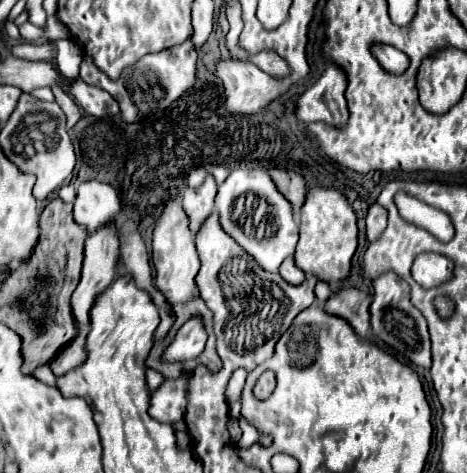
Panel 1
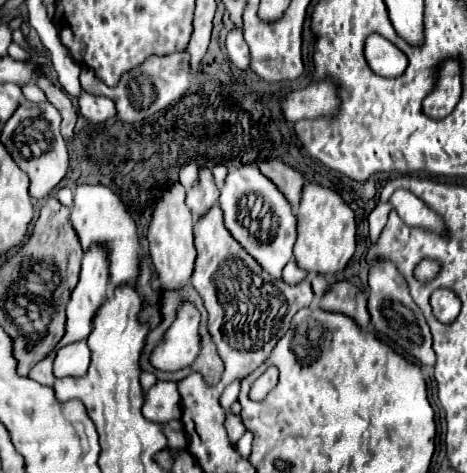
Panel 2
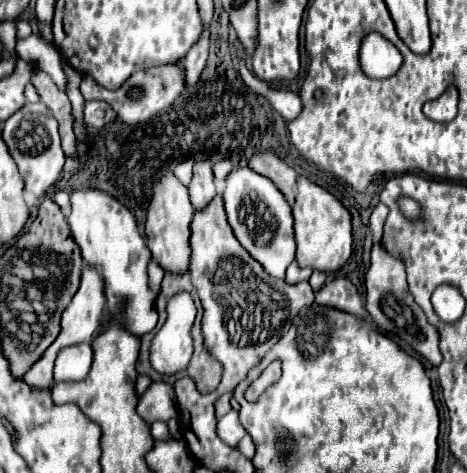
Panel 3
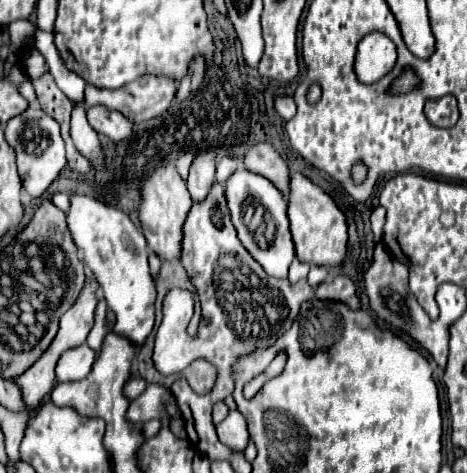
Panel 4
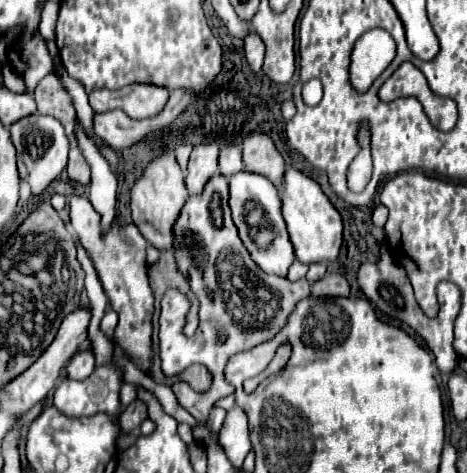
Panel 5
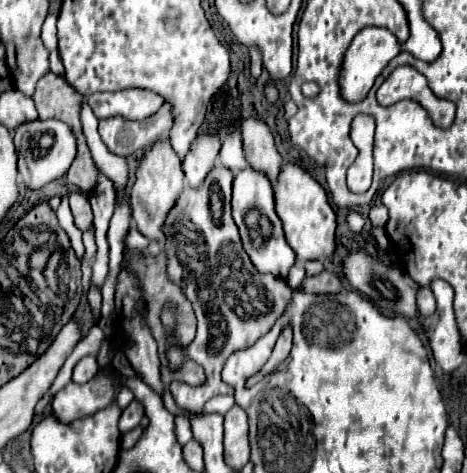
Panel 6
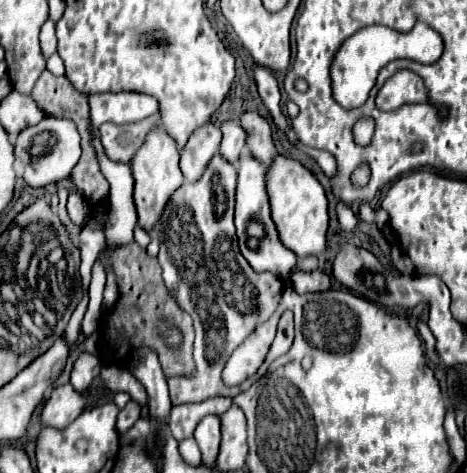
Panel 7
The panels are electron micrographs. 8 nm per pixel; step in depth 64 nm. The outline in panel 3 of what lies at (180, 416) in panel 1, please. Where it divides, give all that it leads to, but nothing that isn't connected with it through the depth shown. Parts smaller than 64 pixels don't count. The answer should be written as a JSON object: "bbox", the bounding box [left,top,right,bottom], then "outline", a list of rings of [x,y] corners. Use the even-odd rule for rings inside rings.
{"bbox":[136,382,178,424],"outline":[[[152,382],[152,386],[140,396],[136,410],[150,424],[156,420],[168,422],[170,418],[178,416],[174,388],[166,382]]]}

